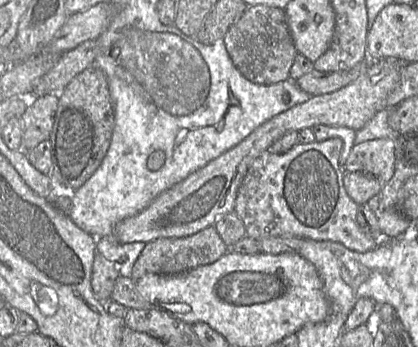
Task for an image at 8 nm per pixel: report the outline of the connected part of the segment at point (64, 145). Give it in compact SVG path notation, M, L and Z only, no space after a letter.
M87 68L75 76L58 94L58 106L49 137L52 155L50 178L56 178L67 189L79 189L93 175L105 157L111 143L114 125L114 108L107 78L99 69Z

